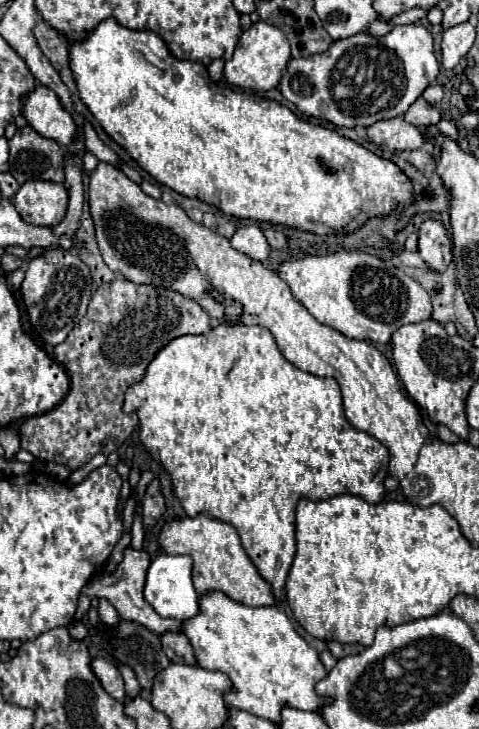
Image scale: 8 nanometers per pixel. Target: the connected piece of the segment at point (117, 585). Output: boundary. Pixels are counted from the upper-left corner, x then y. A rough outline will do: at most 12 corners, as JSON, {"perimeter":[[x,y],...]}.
{"perimeter":[[125,551],[111,577],[93,577],[83,593],[107,599],[121,619],[157,635],[181,633],[145,601],[149,557]]}

